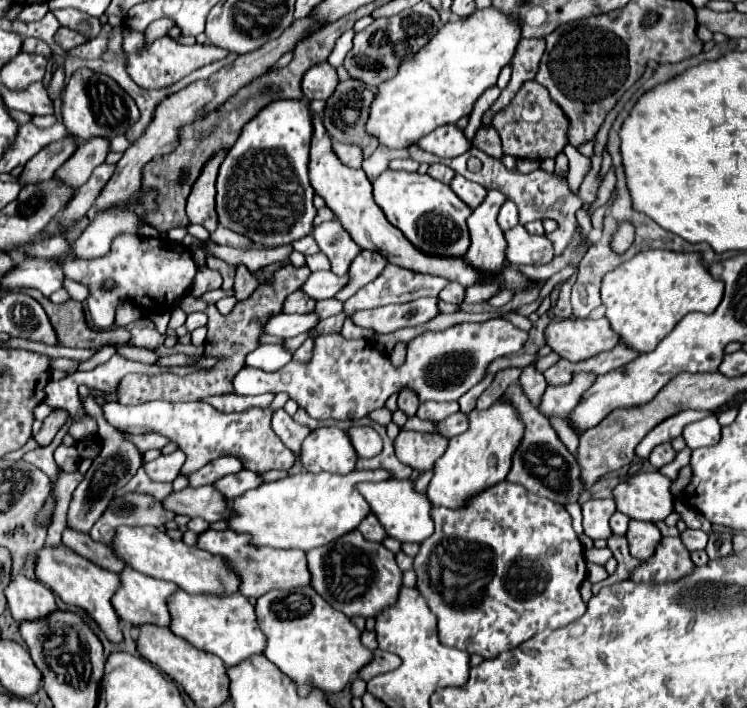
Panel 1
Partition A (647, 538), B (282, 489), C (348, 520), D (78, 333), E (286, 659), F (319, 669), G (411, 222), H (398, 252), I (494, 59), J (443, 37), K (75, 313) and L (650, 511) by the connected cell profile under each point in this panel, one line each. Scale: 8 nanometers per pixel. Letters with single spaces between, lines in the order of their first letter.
A
B C
D K
E F
G
H
I J
L

